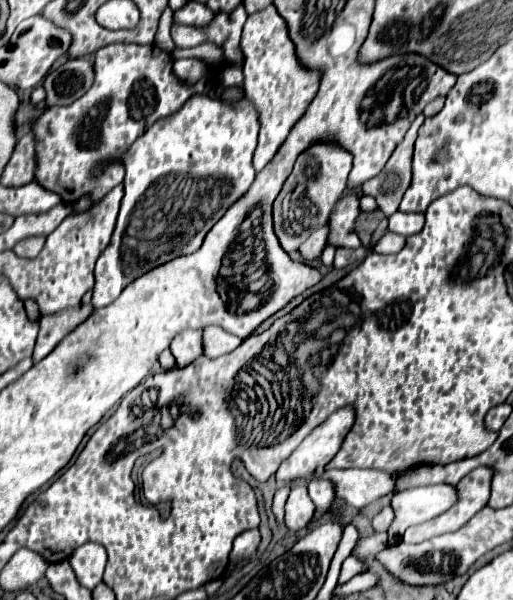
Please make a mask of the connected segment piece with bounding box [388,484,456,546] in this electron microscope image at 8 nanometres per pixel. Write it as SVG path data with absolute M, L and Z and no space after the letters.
M448 484L418 486L394 492L390 500L390 506L394 510L394 520L388 528L388 546L396 544L406 528L428 522L436 514L448 510L452 502L456 502L456 488Z

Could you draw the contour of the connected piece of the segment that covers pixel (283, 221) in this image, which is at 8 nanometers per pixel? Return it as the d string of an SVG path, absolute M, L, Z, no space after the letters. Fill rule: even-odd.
M332 144L310 146L304 154L298 156L292 174L284 182L284 188L274 202L274 232L280 240L280 246L286 252L294 252L296 246L300 246L298 252L300 252L304 264L308 264L308 266L316 266L316 260L320 258L320 254L326 246L326 226L324 224L328 222L328 214L330 214L332 206L346 190L346 180L348 180L350 168L352 168L352 156L346 150L338 150L338 146L332 146Z

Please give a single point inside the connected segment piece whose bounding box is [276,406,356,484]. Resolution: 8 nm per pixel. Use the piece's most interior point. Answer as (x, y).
(320, 446)

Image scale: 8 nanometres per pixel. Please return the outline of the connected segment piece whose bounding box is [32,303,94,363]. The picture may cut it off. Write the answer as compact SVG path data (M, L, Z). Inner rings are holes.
M82 303L79 307L69 307L54 314L42 315L39 319L38 342L32 355L34 363L46 358L66 334L70 334L92 314L92 310L94 308L91 303Z

